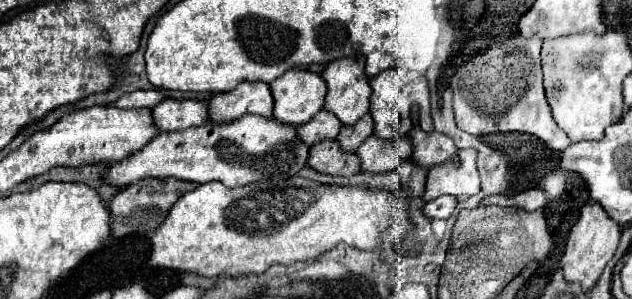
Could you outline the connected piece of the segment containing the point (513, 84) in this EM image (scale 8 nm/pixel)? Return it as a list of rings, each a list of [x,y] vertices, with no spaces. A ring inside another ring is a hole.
[[[515,36],[491,44],[487,50],[459,66],[451,76],[453,110],[457,126],[473,136],[491,132],[527,132],[539,138],[551,150],[563,150],[571,142],[555,124],[545,100],[541,76],[541,40]]]

